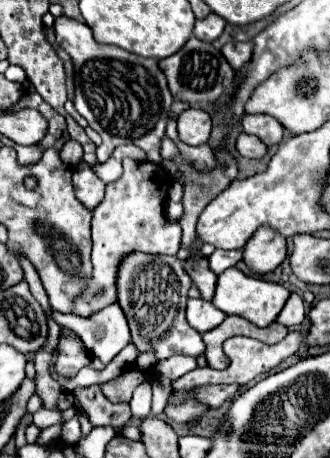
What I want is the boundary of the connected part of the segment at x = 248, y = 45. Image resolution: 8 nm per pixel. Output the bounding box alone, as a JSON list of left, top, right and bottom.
[222,42,254,70]

